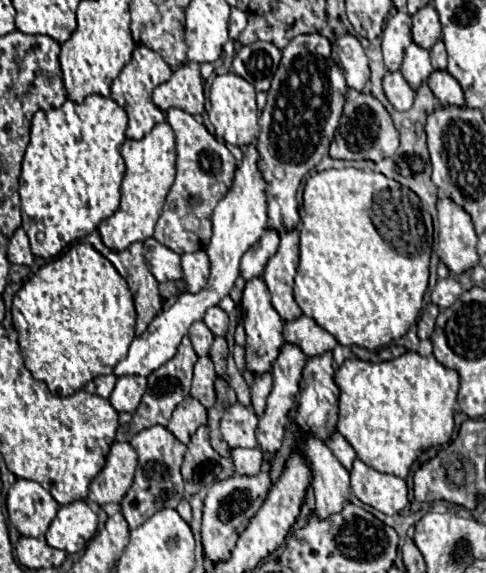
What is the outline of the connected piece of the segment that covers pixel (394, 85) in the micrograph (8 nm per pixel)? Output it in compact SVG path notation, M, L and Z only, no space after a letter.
M389 72L383 78L383 90L387 100L399 110L405 112L413 106L415 100L415 90L405 82L405 78L401 76L401 72Z

